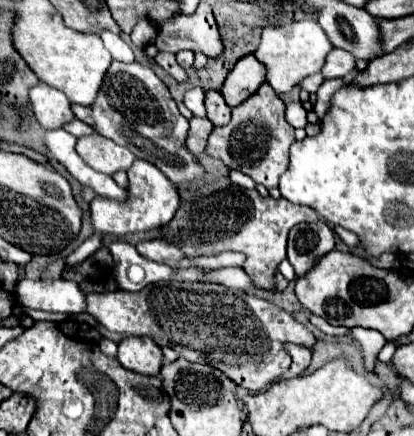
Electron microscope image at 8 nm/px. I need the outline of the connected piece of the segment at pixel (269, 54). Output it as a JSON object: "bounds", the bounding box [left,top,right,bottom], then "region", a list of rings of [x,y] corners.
{"bounds":[254,20,332,92],"region":[[[300,20],[290,22],[286,26],[266,26],[262,30],[262,42],[254,56],[266,66],[266,82],[278,92],[290,92],[294,86],[298,86],[306,76],[320,72],[326,60],[326,54],[332,50],[332,44],[328,44],[328,38],[324,36],[324,30],[316,20]]]}

